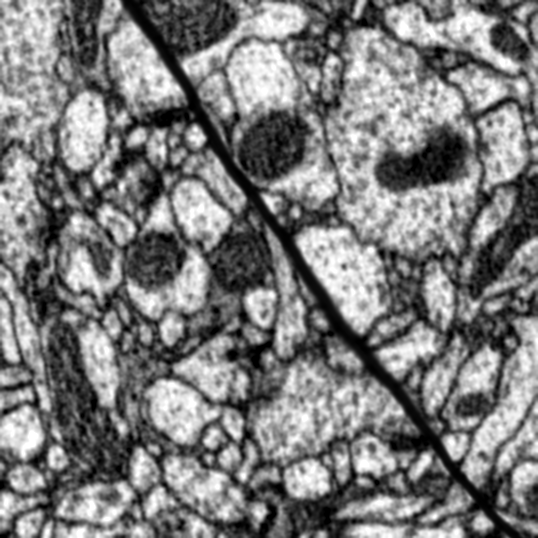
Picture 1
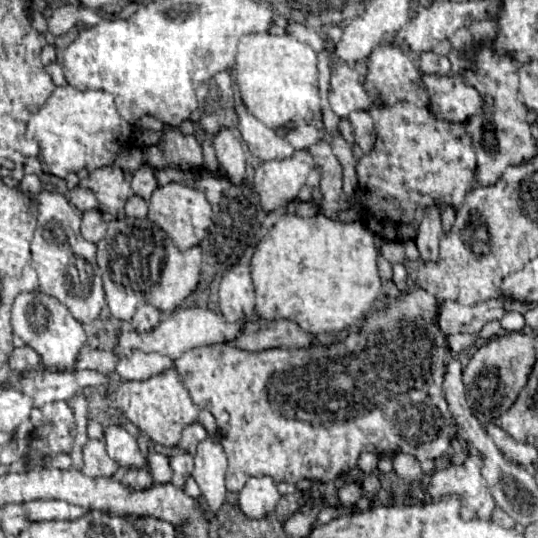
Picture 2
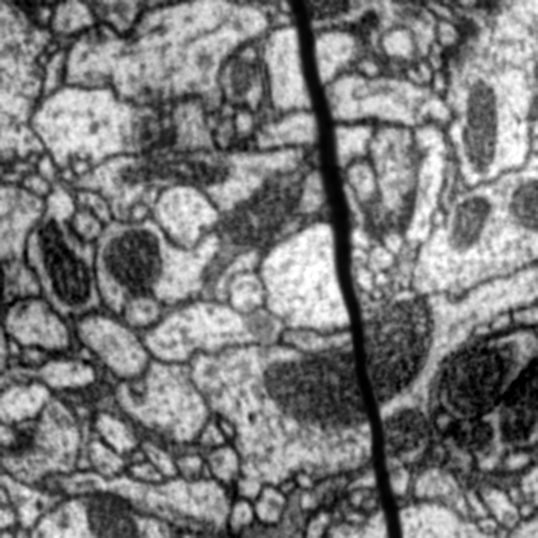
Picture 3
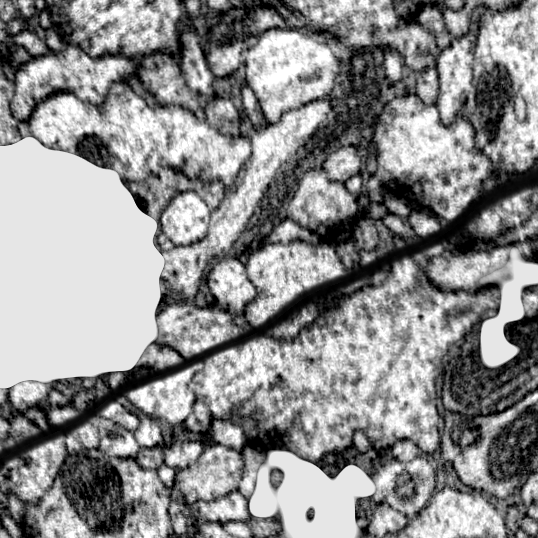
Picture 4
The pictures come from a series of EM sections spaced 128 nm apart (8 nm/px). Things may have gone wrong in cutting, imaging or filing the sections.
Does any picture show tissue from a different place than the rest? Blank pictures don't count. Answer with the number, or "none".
none

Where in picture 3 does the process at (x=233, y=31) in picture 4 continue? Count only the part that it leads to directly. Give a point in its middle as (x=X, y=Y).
(x=242, y=83)

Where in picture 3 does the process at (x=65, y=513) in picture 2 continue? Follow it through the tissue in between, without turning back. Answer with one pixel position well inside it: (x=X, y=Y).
(x=31, y=503)

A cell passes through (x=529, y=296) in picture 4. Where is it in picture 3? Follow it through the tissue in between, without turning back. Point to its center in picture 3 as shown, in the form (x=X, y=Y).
(x=532, y=317)

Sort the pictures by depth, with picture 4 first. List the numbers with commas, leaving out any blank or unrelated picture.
4, 3, 2, 1

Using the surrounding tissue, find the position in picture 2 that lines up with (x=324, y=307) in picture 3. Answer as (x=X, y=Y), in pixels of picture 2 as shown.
(x=305, y=303)

